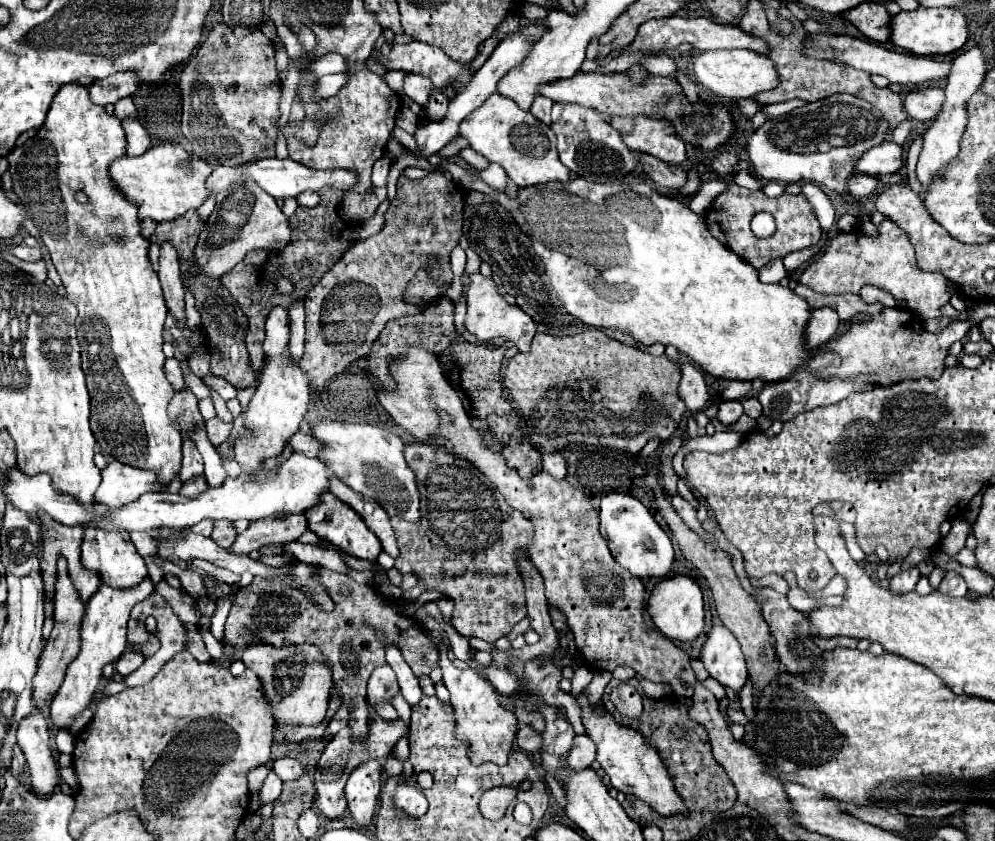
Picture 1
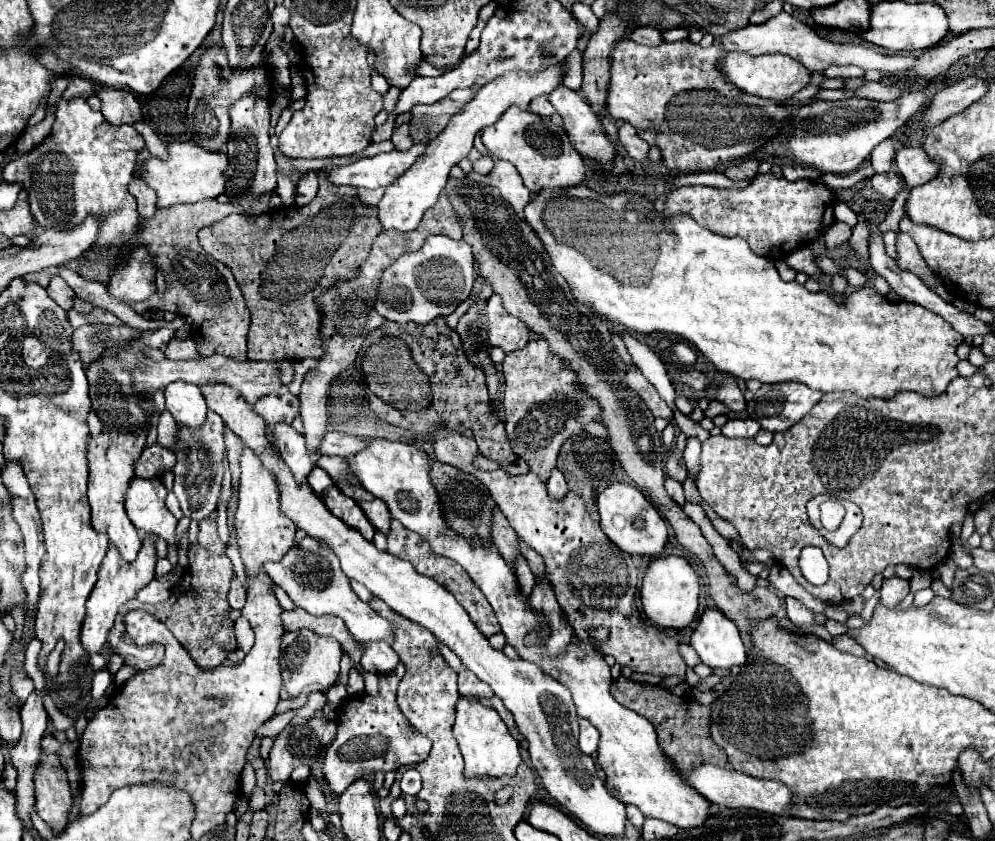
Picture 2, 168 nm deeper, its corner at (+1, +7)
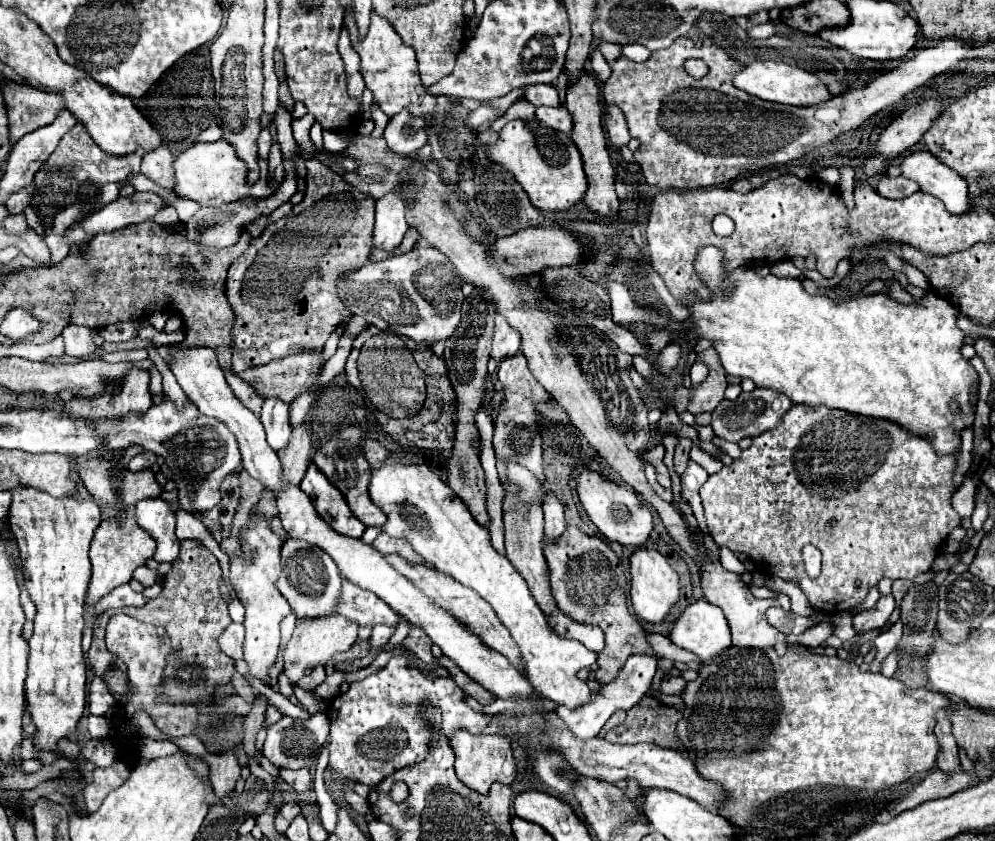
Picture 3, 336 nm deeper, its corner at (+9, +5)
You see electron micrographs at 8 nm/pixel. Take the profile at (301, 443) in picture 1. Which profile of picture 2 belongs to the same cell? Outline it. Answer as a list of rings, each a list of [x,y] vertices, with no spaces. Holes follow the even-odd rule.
[[[328,432],[320,444],[318,454],[328,456],[354,456],[354,452],[362,452],[366,448],[366,442],[360,436],[344,434],[344,432]]]

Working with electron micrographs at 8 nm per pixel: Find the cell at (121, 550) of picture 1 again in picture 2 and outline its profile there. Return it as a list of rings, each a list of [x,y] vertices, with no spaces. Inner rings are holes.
[[[102,430],[96,438],[88,436],[88,500],[92,506],[92,526],[98,532],[104,532],[110,536],[110,542],[120,550],[120,556],[126,562],[132,562],[142,546],[140,534],[130,524],[124,500],[126,500],[126,488],[130,486],[130,480],[134,478],[134,464],[146,446],[146,436],[138,436],[138,432],[122,432],[122,430]]]

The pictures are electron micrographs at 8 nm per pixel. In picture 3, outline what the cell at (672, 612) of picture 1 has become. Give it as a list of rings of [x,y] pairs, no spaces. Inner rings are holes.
[[[638,548],[630,558],[630,574],[632,574],[630,600],[632,600],[632,608],[634,608],[636,616],[650,624],[664,622],[666,616],[670,614],[672,606],[680,600],[682,586],[680,586],[678,572],[668,564],[668,560],[658,550]]]

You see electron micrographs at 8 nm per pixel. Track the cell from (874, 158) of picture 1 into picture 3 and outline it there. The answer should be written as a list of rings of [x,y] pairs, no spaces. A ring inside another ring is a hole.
[[[912,152],[900,162],[902,176],[920,184],[922,192],[940,198],[952,214],[964,214],[968,206],[968,186],[962,176],[938,162],[930,152]]]

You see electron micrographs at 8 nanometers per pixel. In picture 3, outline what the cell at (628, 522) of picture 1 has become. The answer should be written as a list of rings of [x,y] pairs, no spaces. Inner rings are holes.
[[[582,472],[578,478],[578,498],[588,514],[588,518],[596,524],[596,528],[610,540],[618,542],[622,546],[634,546],[640,548],[650,538],[650,532],[654,530],[652,512],[650,508],[638,498],[634,490],[628,490],[620,484],[608,482],[606,478],[598,476],[596,472]]]

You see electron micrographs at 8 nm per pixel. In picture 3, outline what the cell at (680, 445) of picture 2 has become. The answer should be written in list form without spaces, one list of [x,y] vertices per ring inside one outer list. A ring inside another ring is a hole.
[[[680,438],[678,444],[676,444],[676,450],[674,450],[674,472],[676,472],[678,476],[682,476],[686,464],[688,464],[690,446],[692,446],[692,440],[690,440],[690,438]]]

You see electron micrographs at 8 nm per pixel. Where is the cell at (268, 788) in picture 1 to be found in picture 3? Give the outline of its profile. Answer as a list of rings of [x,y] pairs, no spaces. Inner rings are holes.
[[[316,714],[316,716],[310,716],[308,720],[284,716],[280,722],[276,722],[268,728],[268,736],[266,736],[262,754],[276,768],[312,768],[318,762],[320,750],[328,738],[328,730],[330,730],[330,726],[328,726],[326,714]]]

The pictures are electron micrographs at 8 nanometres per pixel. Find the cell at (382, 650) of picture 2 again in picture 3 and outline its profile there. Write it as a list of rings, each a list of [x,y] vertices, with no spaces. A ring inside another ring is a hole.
[[[374,626],[372,636],[370,636],[370,656],[376,656],[378,652],[382,652],[382,648],[388,644],[390,636],[394,634],[394,630],[390,626]]]

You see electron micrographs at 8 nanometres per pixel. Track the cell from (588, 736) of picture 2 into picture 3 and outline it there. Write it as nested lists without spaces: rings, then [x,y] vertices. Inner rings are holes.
[[[630,656],[624,664],[624,668],[620,670],[618,678],[610,684],[604,686],[604,690],[600,694],[594,694],[594,702],[582,706],[582,710],[566,710],[566,706],[558,706],[556,714],[558,718],[562,718],[562,722],[568,726],[568,730],[580,738],[580,740],[590,740],[596,738],[598,732],[602,730],[602,726],[606,724],[606,720],[616,712],[616,710],[628,710],[632,708],[638,700],[642,700],[642,696],[646,694],[652,678],[656,672],[656,658],[650,656]]]

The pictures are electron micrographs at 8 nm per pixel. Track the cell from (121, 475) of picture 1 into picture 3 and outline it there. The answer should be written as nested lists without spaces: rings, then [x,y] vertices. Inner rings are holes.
[[[144,498],[134,506],[134,514],[138,526],[142,526],[156,540],[158,548],[154,560],[158,562],[174,562],[178,558],[178,538],[174,534],[176,516],[170,506],[162,498]]]

